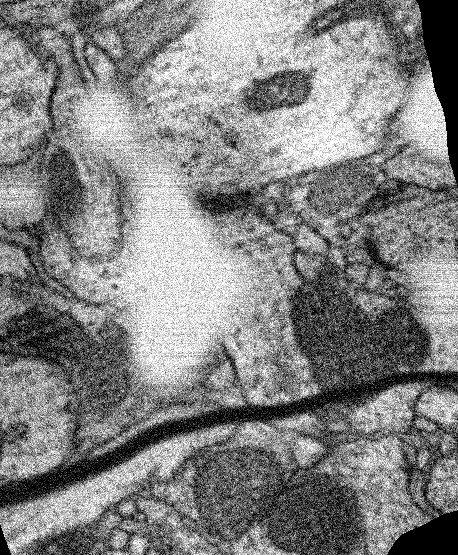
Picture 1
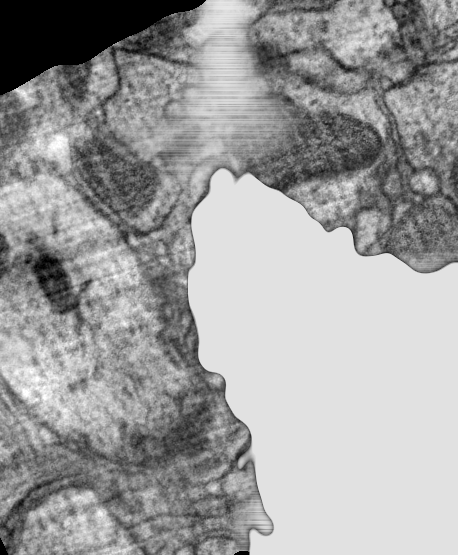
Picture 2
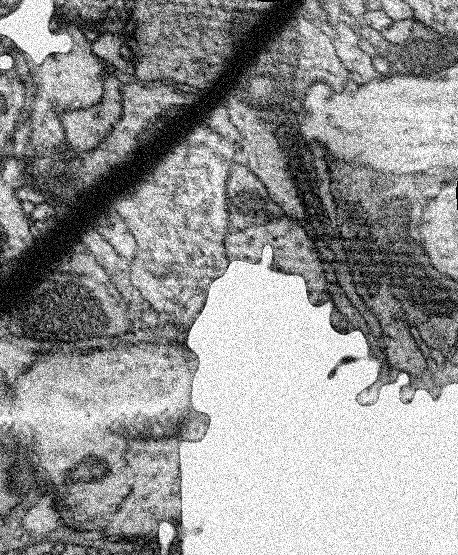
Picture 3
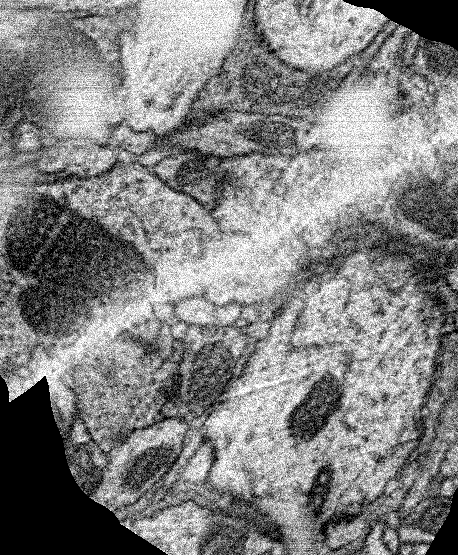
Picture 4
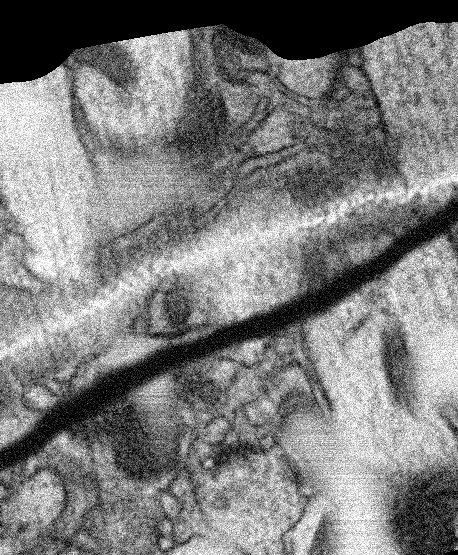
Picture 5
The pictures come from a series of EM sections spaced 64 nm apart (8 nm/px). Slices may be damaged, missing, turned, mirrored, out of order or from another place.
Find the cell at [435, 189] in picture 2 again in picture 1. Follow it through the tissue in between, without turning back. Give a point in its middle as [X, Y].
[306, 449]

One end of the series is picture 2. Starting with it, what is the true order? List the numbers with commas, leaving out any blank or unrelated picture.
2, 3, 5, 4, 1

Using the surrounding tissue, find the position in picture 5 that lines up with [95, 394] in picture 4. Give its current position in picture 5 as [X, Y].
[240, 527]

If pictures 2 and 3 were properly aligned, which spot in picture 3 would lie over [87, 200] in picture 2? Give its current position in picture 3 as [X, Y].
[73, 356]

